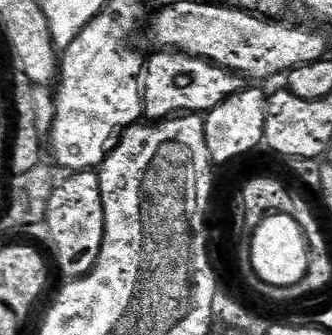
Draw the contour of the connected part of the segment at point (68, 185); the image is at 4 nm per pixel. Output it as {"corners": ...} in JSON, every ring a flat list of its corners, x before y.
{"corners":[[75,171,58,182,49,199,45,230,51,236,51,245,55,248,55,261,59,269,64,273,64,278,74,279,83,277,91,272,91,268,97,263,101,255,101,243,105,239,105,207,101,199,101,187,99,186,99,174,95,171]]}

